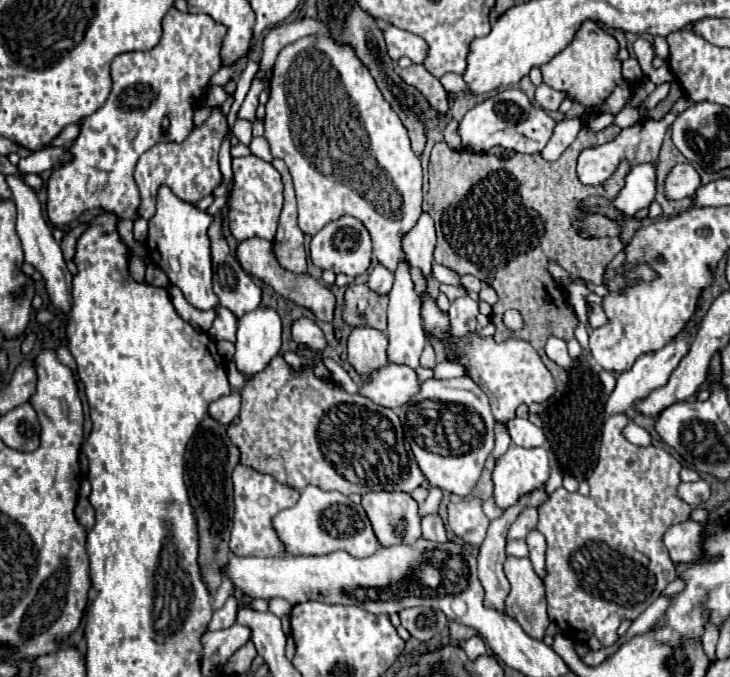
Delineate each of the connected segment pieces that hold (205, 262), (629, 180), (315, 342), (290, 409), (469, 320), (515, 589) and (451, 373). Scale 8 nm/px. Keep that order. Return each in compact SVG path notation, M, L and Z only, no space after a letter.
M161 187L157 213L149 221L149 237L145 243L151 261L165 271L171 285L179 287L185 301L199 311L209 311L219 305L219 299L211 289L211 249L207 235L211 221L211 215L177 199L169 187Z
M641 163L629 169L625 177L625 185L621 187L619 195L613 199L615 209L619 209L623 215L633 217L639 209L649 207L655 201L655 163Z
M309 319L295 321L291 335L293 335L295 341L301 341L301 343L305 343L311 349L325 349L325 345L327 345L323 331Z
M281 355L241 389L241 413L227 435L241 449L243 465L269 473L293 489L313 483L343 495L365 495L375 489L409 493L425 481L391 409L349 395L337 383L317 379L311 369L295 375Z
M463 295L459 299L455 299L449 307L449 319L451 319L451 331L453 335L461 337L469 331L473 331L477 327L477 301L473 301L469 295Z
M507 557L505 575L511 583L505 613L515 619L527 635L541 641L549 625L543 581L537 577L527 557Z
M437 363L433 369L433 379L451 379L451 377L461 377L465 373L465 369L459 363Z

